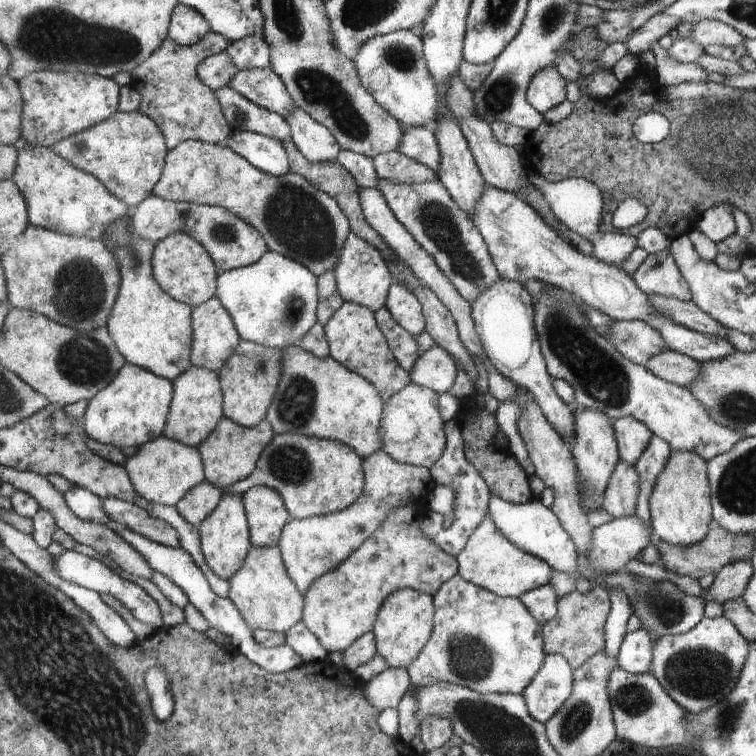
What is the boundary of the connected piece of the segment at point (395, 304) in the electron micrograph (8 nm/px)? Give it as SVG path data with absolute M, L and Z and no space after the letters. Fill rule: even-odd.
M405 283L393 284L386 307L390 310L393 320L401 323L413 336L418 337L426 331L424 306Z

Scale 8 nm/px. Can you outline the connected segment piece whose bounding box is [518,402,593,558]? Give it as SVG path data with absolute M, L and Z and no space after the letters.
M537 402L528 405L527 410L520 418L518 429L524 438L531 460L535 464L536 475L555 492L555 499L550 509L559 517L563 528L572 536L578 556L585 558L591 546L593 528L589 526L587 516L579 506L576 485L577 463L571 448L565 444Z

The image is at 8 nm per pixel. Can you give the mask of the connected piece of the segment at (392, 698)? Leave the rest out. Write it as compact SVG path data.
M389 667L365 686L368 701L383 712L385 709L397 709L403 695L413 684L406 668Z

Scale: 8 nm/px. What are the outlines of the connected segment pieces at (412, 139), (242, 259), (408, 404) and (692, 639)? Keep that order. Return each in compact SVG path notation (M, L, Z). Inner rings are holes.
M404 126L399 151L417 162L430 166L438 174L443 155L432 128Z
M155 194L132 209L131 230L138 236L157 244L169 236L187 233L197 239L212 255L220 272L240 269L259 262L270 248L257 227L233 214L225 207L172 201Z
M411 382L384 403L384 418L380 426L382 448L397 462L431 470L432 466L444 456L448 438L444 429L446 422L439 412L439 395L429 387Z
M703 617L691 630L659 637L652 646L650 672L683 711L695 715L733 690L748 653L748 642L725 617Z

